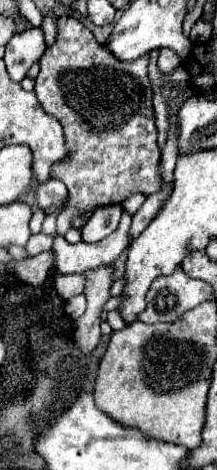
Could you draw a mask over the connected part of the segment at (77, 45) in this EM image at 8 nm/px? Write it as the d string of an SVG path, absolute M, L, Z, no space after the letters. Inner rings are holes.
M59 16L57 24L57 38L47 48L41 58L41 72L35 80L35 94L45 112L55 116L65 132L65 148L67 158L57 162L51 168L51 178L61 180L67 190L67 204L57 216L57 234L65 234L73 226L73 216L83 212L85 208L121 204L131 194L153 194L161 188L159 176L159 146L157 146L157 124L153 120L153 88L149 84L149 54L141 60L123 62L113 60L105 46L101 46L93 34L71 16Z

